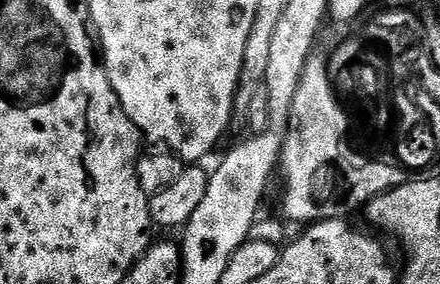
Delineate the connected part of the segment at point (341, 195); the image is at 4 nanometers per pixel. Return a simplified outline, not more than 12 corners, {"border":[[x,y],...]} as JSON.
{"border":[[312,53],[291,101],[283,214],[356,213],[395,171],[344,146],[348,111]]}

